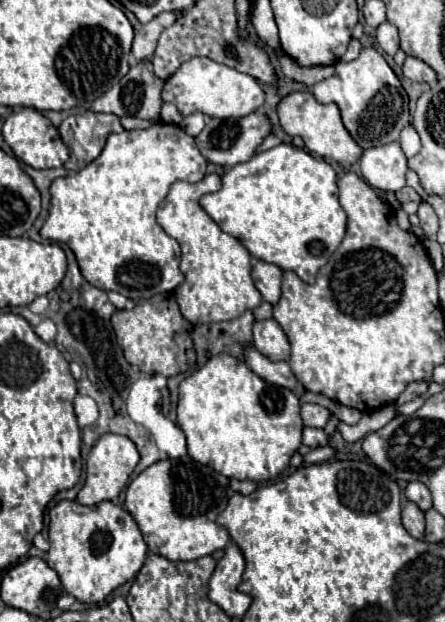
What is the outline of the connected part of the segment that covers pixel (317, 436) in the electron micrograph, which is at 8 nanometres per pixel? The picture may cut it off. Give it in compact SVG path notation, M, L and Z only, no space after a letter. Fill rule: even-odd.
M304 427L302 433L302 443L316 449L322 445L328 445L328 435L324 433L324 429L314 429L314 427Z

